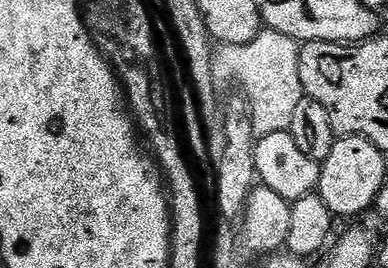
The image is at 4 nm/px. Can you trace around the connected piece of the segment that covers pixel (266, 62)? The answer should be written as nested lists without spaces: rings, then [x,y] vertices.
[[[262,30],[245,44],[225,44],[212,54],[212,75],[217,81],[233,80],[248,102],[252,115],[252,130],[257,137],[286,132],[294,109],[304,97],[304,87],[298,74],[300,44],[286,34]]]

